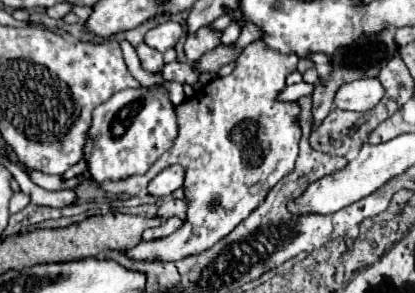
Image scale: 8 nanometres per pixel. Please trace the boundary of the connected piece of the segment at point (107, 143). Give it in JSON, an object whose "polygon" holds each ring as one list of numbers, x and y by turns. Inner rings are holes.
{"polygon":[[162,88,122,90,122,92,114,94,114,98,104,102,102,106,98,106,98,110,94,110,94,122,92,122,90,138,86,142,86,156,84,156,88,160,88,172,92,174,92,178,96,182,104,182,104,180,122,180,132,174,144,174,162,156,162,152,166,152,172,146,172,140,178,134,178,126,176,126,172,108,174,106,170,104,170,100],[132,102,140,102,140,108,132,118,126,118,126,114,122,114,122,110]]}

